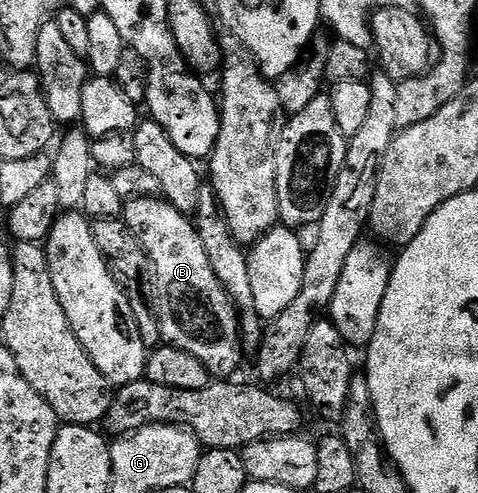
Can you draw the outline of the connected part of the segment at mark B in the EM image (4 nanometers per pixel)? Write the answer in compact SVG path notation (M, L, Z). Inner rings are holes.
M158 196L125 201L124 219L132 234L136 234L144 246L152 265L152 303L154 314L158 317L158 328L162 331L162 340L169 347L192 354L192 358L200 358L211 377L233 377L230 375L241 366L244 357L240 313L220 278L216 278L212 262L208 262L208 253L204 251L204 242L200 242L195 221L187 213L176 210L176 206L172 206L169 200Z

